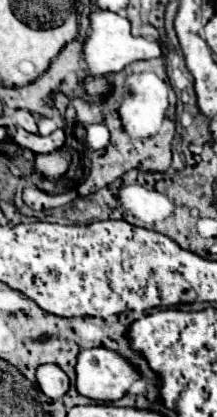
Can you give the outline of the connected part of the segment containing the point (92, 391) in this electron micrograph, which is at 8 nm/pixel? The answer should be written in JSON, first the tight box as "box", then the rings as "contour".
{"box":[77,347,139,401],"contour":[[[95,347],[79,353],[77,391],[93,401],[117,401],[139,379],[139,369],[117,351]]]}

